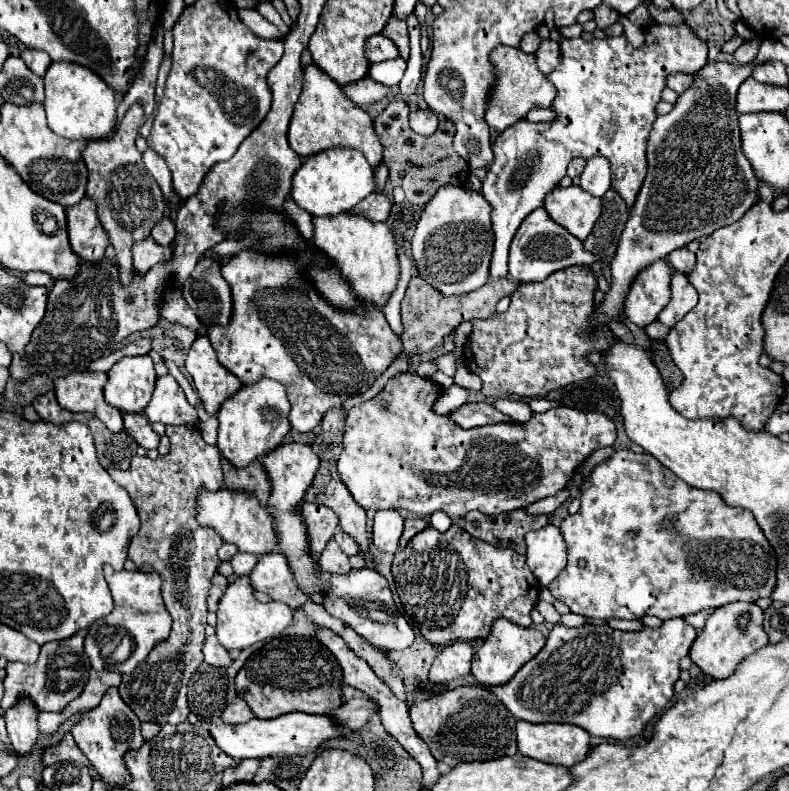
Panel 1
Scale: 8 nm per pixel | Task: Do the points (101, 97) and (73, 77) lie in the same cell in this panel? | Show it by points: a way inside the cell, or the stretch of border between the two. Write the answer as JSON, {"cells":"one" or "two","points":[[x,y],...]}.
{"cells":"one","points":[[87,90]]}

